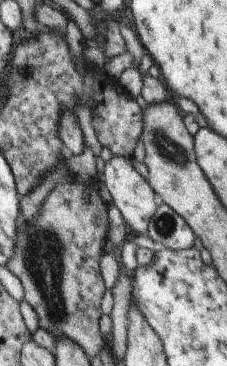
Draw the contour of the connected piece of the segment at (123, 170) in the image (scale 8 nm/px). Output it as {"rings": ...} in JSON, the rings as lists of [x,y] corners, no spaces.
{"rings":[[[112,155],[112,157],[104,163],[102,171],[102,181],[104,187],[110,195],[110,199],[114,207],[118,209],[124,225],[134,233],[147,233],[148,221],[154,215],[156,203],[154,203],[154,191],[150,189],[148,182],[132,167],[132,157],[120,157],[120,155]]]}

